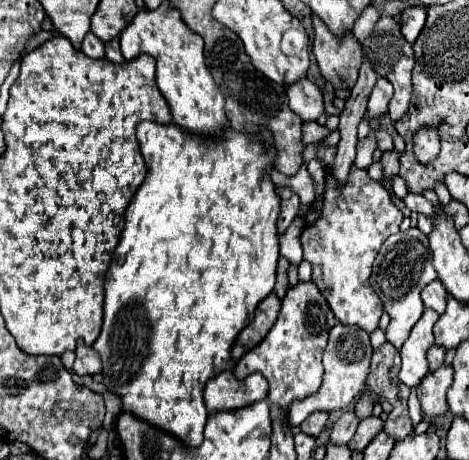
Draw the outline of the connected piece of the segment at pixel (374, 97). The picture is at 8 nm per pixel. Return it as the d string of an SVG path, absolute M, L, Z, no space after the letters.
M378 77L378 83L376 83L376 87L370 95L370 101L368 101L368 115L372 119L378 119L382 113L386 113L392 93L394 93L394 87L390 87L390 81Z

